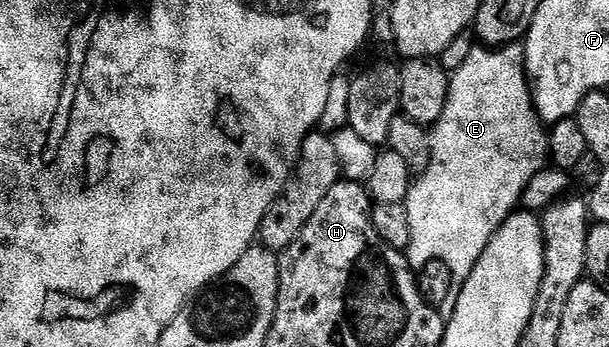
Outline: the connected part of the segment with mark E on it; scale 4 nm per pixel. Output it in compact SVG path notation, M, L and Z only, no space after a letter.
M521 42L509 43L507 47L495 47L493 49L485 45L476 45L472 53L468 53L468 61L460 65L458 71L453 72L450 81L448 101L444 105L444 113L437 123L433 124L431 134L431 163L425 172L419 174L410 184L410 192L406 194L406 212L408 213L408 225L410 226L410 246L408 258L411 268L421 269L428 263L435 261L443 263L452 273L452 281L455 285L465 283L470 271L480 261L488 241L493 237L500 225L521 204L525 187L532 181L532 177L538 171L545 168L548 163L548 131L541 119L538 118L538 110L534 108L534 96L530 93L530 80L526 77L526 53Z

